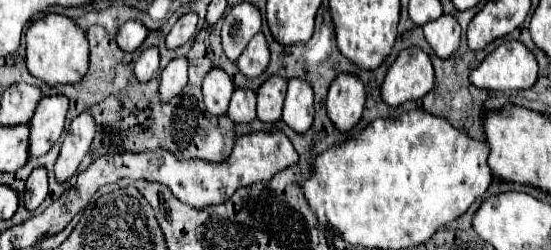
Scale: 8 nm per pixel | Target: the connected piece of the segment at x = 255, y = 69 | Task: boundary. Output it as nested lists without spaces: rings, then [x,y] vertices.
[[[258,32],[250,40],[250,44],[242,52],[242,56],[238,58],[238,68],[246,78],[256,78],[266,70],[268,60],[270,60],[270,50],[268,50],[266,38],[262,32]]]

